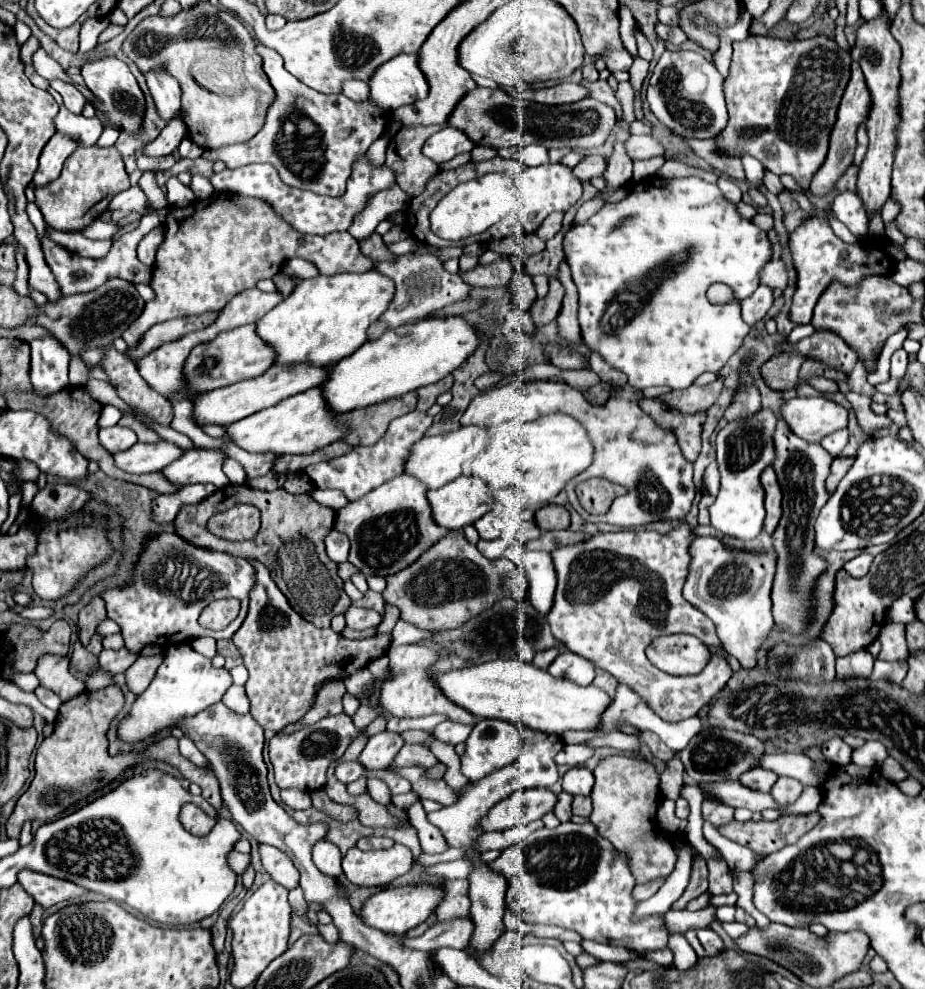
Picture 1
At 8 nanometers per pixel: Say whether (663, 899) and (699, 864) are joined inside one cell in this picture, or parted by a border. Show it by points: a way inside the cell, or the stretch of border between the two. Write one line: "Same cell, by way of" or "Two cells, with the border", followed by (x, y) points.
Two cells, with the border (672, 910), (673, 903), (679, 900), (679, 897), (687, 888), (695, 856)

